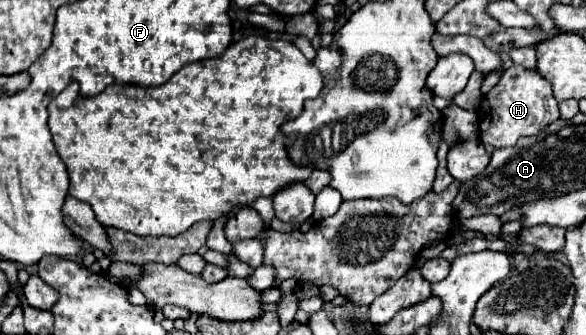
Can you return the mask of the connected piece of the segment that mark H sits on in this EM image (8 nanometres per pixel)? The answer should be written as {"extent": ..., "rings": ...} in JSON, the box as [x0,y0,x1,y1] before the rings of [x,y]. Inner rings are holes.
{"extent":[479,65,559,147],"rings":[[[511,65],[501,71],[499,83],[485,95],[479,109],[479,133],[481,141],[493,147],[509,147],[515,145],[519,137],[527,137],[539,133],[547,125],[559,119],[557,101],[551,93],[551,83],[535,69],[527,69],[521,65]]]}

